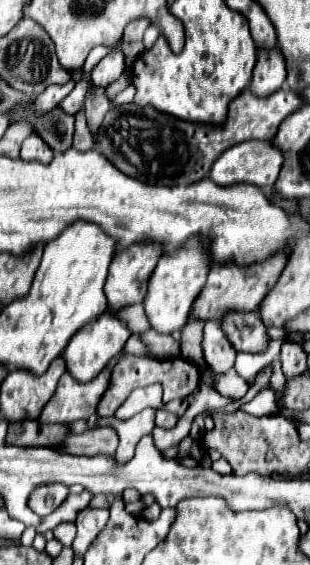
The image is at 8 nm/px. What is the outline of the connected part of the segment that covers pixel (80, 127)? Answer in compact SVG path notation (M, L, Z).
M81 109L75 115L75 135L73 135L73 147L79 151L89 151L93 149L93 135L87 129L85 123L85 109Z

